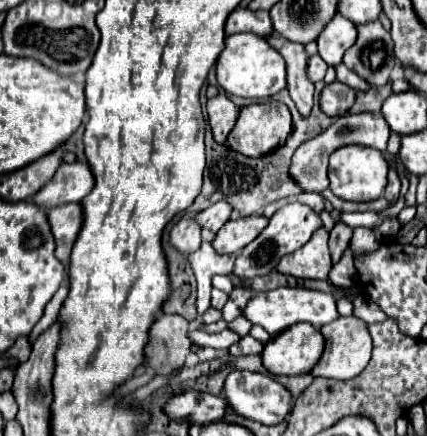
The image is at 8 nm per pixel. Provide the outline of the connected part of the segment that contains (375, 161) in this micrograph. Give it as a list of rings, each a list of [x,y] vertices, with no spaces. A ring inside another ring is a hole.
[[[360,145],[340,147],[330,155],[330,165],[328,165],[330,189],[336,197],[344,201],[374,201],[382,195],[386,187],[388,169],[390,167],[382,157],[382,153],[372,147],[360,147]]]

